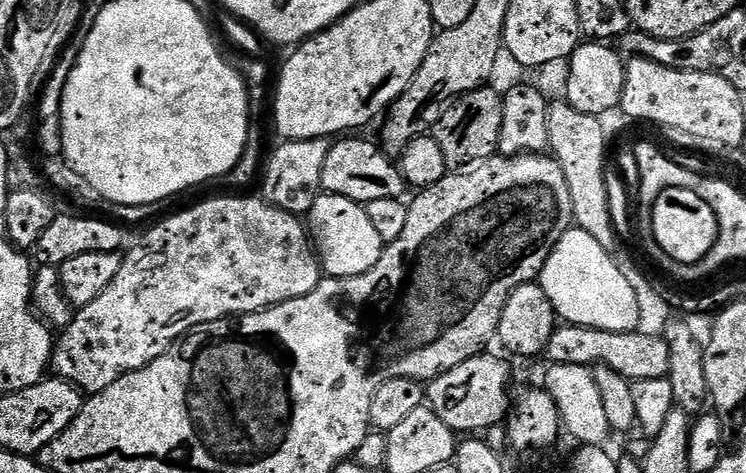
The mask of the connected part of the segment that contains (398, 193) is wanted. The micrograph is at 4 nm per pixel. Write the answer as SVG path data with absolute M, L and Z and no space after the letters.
M340 138L329 147L326 162L322 162L321 189L329 196L350 198L356 204L369 204L378 198L404 200L406 185L397 161L384 151L375 139Z

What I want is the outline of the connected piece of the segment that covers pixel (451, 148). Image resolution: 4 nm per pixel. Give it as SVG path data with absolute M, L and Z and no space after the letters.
M485 86L457 96L440 113L434 124L434 135L449 170L467 170L499 153L503 105L504 97Z

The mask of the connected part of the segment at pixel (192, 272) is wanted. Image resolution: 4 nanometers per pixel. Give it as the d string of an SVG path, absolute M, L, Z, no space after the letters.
M236 195L240 196L216 196L185 212L176 212L154 225L140 244L129 247L123 253L114 282L90 306L79 309L70 326L59 333L52 350L51 371L81 393L101 392L118 382L118 378L154 362L154 358L167 352L170 345L199 324L261 312L275 304L302 298L317 288L322 269L305 221L292 212L275 208L259 195Z

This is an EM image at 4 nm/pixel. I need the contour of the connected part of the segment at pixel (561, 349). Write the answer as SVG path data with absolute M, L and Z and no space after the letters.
M564 322L556 327L548 342L547 363L549 365L586 366L587 368L605 364L610 370L622 374L622 378L626 378L629 382L667 377L670 350L666 346L664 337L660 334L651 336L650 333L644 331L611 332Z

